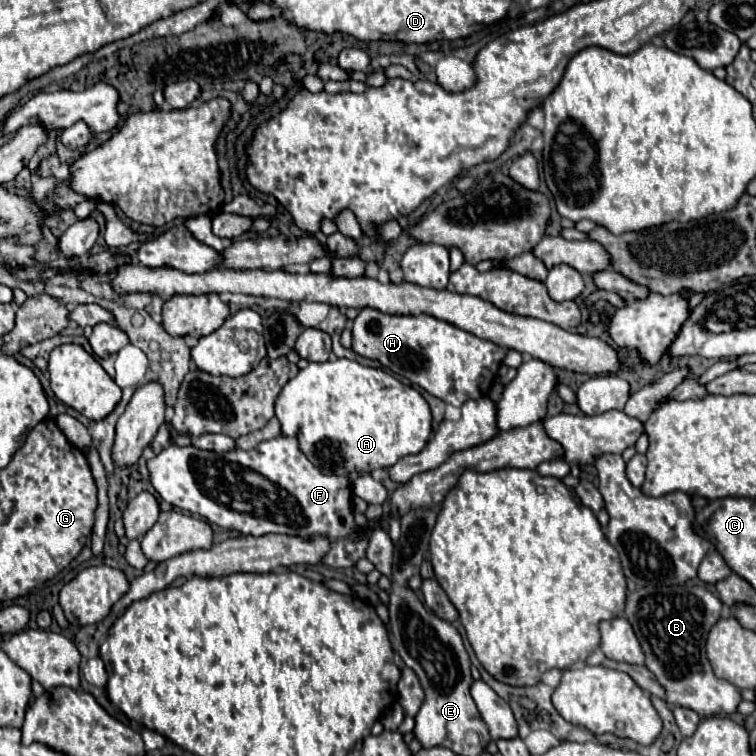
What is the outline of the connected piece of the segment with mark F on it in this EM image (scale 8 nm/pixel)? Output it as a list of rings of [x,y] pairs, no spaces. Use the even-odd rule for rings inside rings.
[[[278,435],[252,451],[200,451],[170,445],[148,461],[150,481],[164,501],[242,535],[286,533],[294,537],[328,537],[330,551],[322,563],[344,569],[366,557],[370,533],[354,521],[352,485],[346,475],[324,475],[298,449],[298,437]]]

